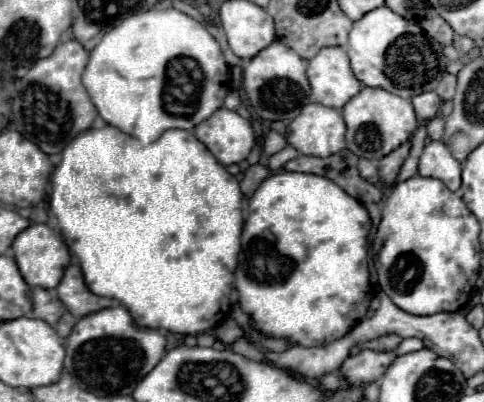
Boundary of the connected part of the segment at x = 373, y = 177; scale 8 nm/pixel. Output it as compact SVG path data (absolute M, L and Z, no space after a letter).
M364 158L358 162L358 170L360 170L360 176L372 184L378 184L378 168L374 162L366 162Z

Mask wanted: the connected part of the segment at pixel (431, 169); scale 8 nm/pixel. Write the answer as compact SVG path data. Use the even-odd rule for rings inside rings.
M428 142L424 146L418 174L442 180L452 192L460 188L460 172L462 166L460 162L450 154L448 146L444 142Z

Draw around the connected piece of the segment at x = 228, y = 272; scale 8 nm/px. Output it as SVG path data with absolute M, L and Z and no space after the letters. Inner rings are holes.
M104 126L100 130L86 130L78 134L64 150L62 162L56 166L52 174L52 196L50 196L50 210L58 218L62 238L72 254L78 256L80 268L86 280L86 286L106 298L120 300L128 310L134 322L142 328L164 328L176 334L200 334L216 326L230 312L230 292L234 282L234 270L238 264L238 250L240 250L240 232L242 232L242 192L238 180L226 172L222 164L194 138L188 130L166 130L154 144L140 146L128 134L122 134L114 126Z

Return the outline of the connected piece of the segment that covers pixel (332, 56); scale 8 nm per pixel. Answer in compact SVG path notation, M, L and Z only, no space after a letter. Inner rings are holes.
M348 41L340 47L322 48L308 62L306 74L312 86L312 102L340 110L350 98L354 98L362 90L362 84L354 78L346 57Z

